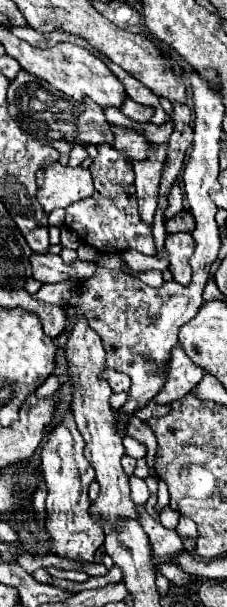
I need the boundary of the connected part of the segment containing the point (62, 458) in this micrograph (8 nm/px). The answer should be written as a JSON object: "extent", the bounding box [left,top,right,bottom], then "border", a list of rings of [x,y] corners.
{"extent":[42,414,104,562],"border":[[[66,414],[64,422],[50,432],[46,446],[42,448],[42,472],[48,486],[46,532],[52,542],[50,552],[74,562],[94,562],[94,554],[104,544],[104,532],[94,524],[88,512],[88,484],[94,480],[94,468],[84,458],[82,434],[74,424],[72,414]]]}

